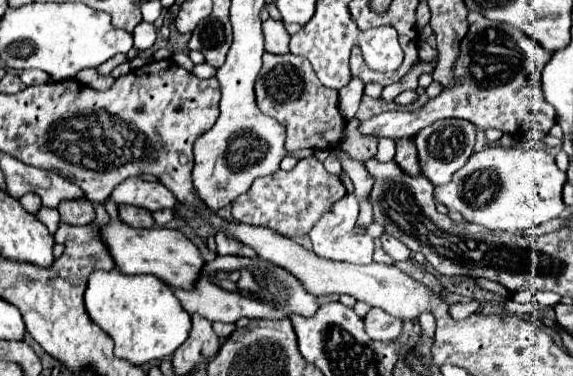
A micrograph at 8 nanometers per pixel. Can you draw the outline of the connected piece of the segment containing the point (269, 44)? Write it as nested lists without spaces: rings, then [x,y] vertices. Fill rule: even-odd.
[[[268,18],[262,22],[262,32],[264,32],[264,50],[272,54],[288,54],[288,40],[290,34],[284,28],[282,20],[272,20]]]

